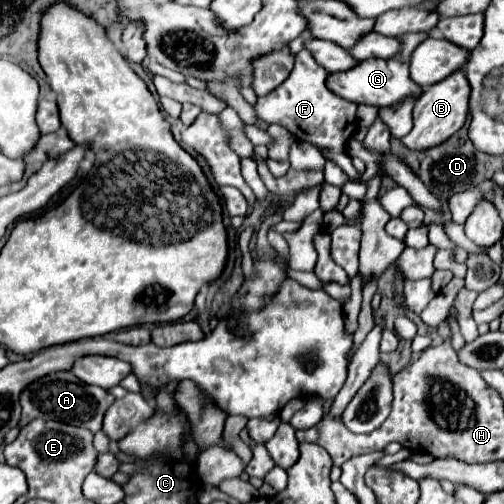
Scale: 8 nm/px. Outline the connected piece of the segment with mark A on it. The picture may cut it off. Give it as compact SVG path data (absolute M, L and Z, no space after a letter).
M71 371L49 373L23 389L23 393L19 397L19 403L23 407L19 427L23 429L29 421L41 417L41 419L53 419L53 421L63 421L63 423L71 423L77 427L85 427L85 429L97 433L97 431L101 431L105 411L109 409L109 405L113 405L113 401L115 401L115 397L109 391L79 381Z

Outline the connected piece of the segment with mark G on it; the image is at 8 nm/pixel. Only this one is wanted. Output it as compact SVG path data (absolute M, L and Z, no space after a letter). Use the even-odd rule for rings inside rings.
M365 59L359 61L355 67L341 71L341 73L329 73L327 87L335 95L351 101L351 103L365 103L373 107L387 107L399 103L407 95L421 95L421 87L417 87L409 77L409 65L399 63L397 59Z

